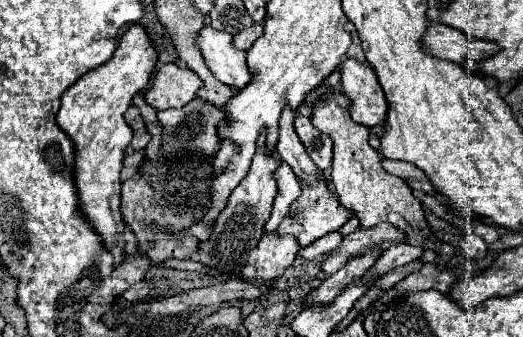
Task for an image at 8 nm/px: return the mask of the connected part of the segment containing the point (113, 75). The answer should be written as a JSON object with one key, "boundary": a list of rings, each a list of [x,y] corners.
{"boundary":[[[131,26],[111,60],[97,70],[81,76],[71,88],[63,92],[61,108],[57,112],[57,124],[73,140],[75,146],[75,184],[79,194],[79,210],[87,222],[99,232],[105,248],[113,254],[115,264],[123,262],[125,250],[125,226],[121,218],[121,160],[123,152],[133,138],[133,130],[125,122],[123,114],[131,106],[131,98],[149,86],[151,70],[155,68],[157,52],[143,30],[143,26]]]}

